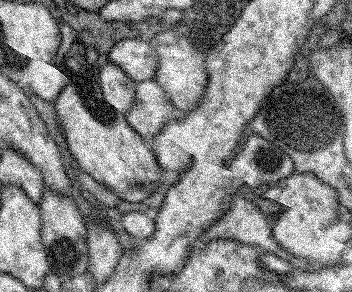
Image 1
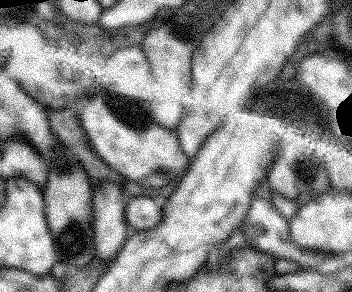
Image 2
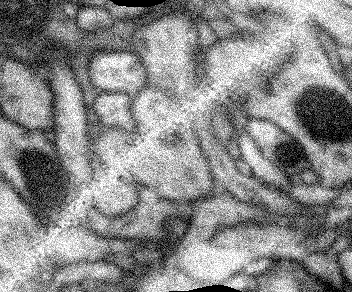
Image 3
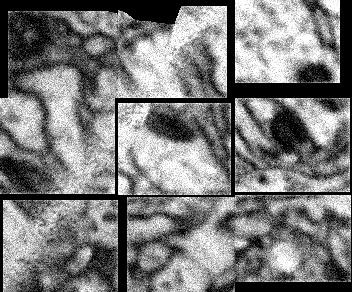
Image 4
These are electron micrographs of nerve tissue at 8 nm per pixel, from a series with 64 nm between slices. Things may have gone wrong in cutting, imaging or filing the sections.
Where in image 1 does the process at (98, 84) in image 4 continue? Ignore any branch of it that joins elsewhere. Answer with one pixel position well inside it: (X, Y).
(135, 56)

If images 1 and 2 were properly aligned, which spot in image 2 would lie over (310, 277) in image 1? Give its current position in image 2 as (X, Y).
(322, 277)

